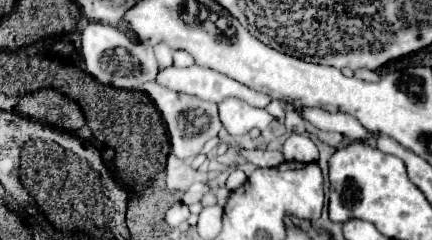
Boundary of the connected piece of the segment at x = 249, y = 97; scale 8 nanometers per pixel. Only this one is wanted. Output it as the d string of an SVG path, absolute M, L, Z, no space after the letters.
M203 66L165 68L157 74L157 82L171 90L191 94L191 96L197 96L201 100L209 100L215 104L219 104L227 96L235 96L255 108L267 108L271 102L271 98L267 94L251 90L225 74L203 68Z

